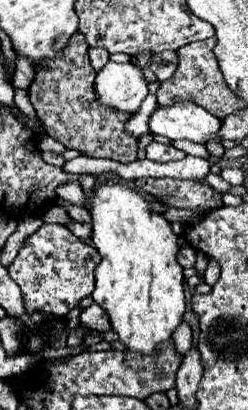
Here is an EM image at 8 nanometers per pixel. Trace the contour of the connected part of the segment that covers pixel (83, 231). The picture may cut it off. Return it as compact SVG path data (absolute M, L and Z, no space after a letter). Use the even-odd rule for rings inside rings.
M69 221L67 223L71 227L71 231L75 231L75 235L81 239L81 241L89 241L91 237L91 225L89 223L77 223L77 221Z

